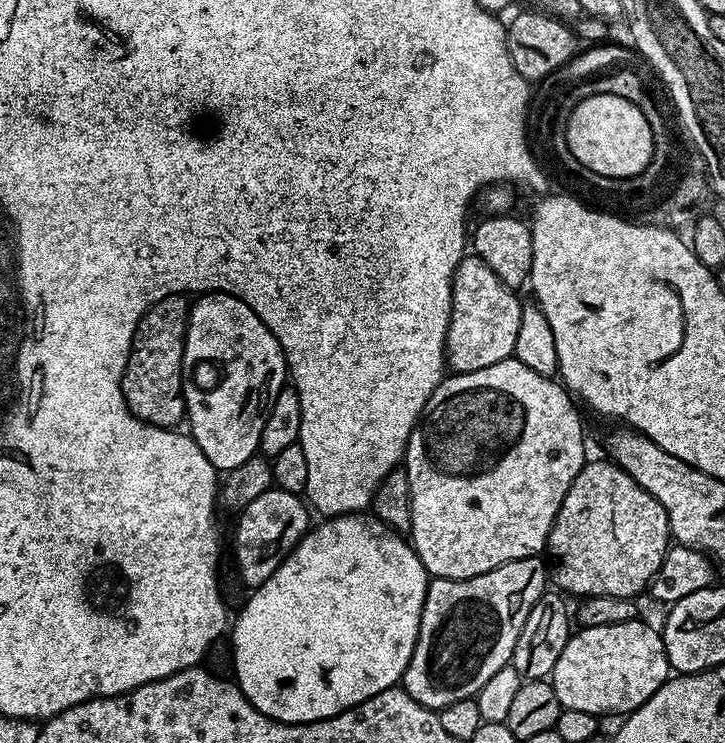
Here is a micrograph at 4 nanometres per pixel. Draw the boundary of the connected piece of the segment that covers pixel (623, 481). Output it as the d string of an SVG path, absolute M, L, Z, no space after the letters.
M601 458L593 462L585 463L584 468L574 478L574 482L570 482L570 490L566 490L566 498L562 498L562 506L558 510L558 514L554 518L554 526L548 535L546 545L546 556L550 561L550 576L556 579L555 587L561 593L576 596L575 598L583 598L585 596L609 596L610 598L626 598L627 600L639 597L639 592L649 587L652 580L658 574L658 570L662 566L662 562L666 558L670 547L670 533L668 530L668 519L666 518L666 510L662 510L662 502L658 502L658 498L654 498L650 494L646 494L646 490L642 490L642 486L638 486L638 482L634 482L634 478L630 478L630 474L626 474L613 464L607 458Z

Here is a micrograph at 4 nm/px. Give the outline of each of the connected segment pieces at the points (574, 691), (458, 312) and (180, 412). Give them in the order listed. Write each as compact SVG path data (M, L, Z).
M642 620L580 628L569 635L550 677L561 709L627 714L646 703L664 685L670 676L664 637Z
M475 254L461 258L452 279L452 313L444 343L446 364L453 373L482 370L512 356L522 307L522 300L516 296L482 258Z
M187 295L167 296L158 301L151 310L145 314L136 327L136 337L132 340L132 353L126 362L126 370L120 385L126 406L142 422L159 428L177 427L176 423L185 419L184 410L184 332L188 329L188 310L190 300Z

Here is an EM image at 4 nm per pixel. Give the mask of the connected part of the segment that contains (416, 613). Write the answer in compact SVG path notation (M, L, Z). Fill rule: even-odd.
M349 514L324 518L319 522L321 524L317 528L315 525L305 532L301 540L296 543L296 549L281 562L278 570L274 570L274 574L270 574L270 578L266 578L262 586L254 589L252 597L245 602L244 609L237 616L235 613L234 623L230 628L232 660L236 663L235 683L240 685L245 698L258 711L269 716L271 720L280 720L284 724L309 724L315 720L325 720L374 698L374 694L382 694L382 690L397 687L403 681L404 671L418 642L422 606L426 602L426 590L430 579L411 543L403 535L387 528L381 520L368 514Z

